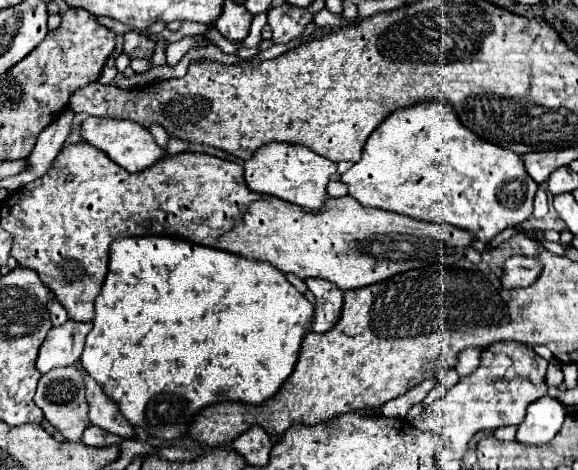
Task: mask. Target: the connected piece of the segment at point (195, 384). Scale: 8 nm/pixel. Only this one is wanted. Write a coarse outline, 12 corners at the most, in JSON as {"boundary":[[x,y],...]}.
{"boundary":[[110,246],[82,366],[160,440],[292,374],[314,306],[262,260]]}

